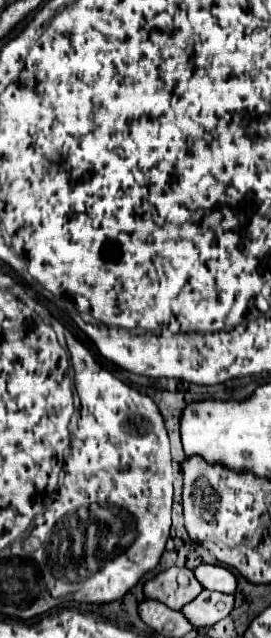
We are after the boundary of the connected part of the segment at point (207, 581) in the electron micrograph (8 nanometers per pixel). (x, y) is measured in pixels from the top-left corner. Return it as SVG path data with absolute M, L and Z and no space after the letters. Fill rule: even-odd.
M199 565L193 573L203 589L219 593L235 593L237 589L237 577L221 565Z

